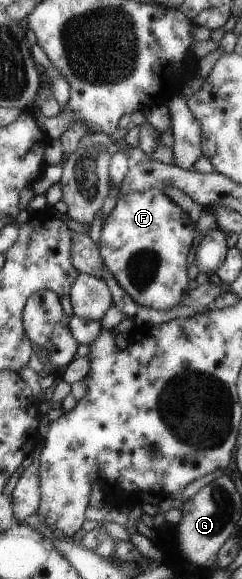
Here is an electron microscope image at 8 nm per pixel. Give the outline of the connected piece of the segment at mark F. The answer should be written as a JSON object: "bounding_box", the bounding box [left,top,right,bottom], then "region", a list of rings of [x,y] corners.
{"bounding_box":[97,190,194,310],"region":[[[162,190],[126,193],[102,221],[97,245],[102,263],[136,304],[153,310],[171,309],[188,293],[186,255],[194,241],[194,225]]]}

